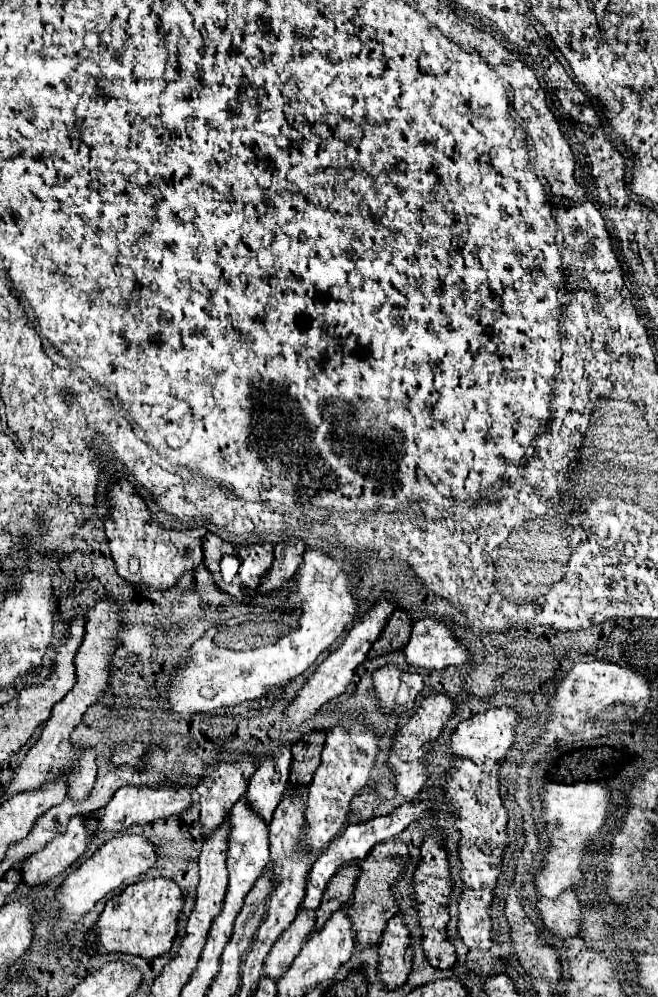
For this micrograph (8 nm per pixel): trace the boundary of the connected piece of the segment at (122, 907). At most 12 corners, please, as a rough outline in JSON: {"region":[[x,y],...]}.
{"region":[[149,879],[111,897],[85,935],[91,955],[167,953],[183,907]]}

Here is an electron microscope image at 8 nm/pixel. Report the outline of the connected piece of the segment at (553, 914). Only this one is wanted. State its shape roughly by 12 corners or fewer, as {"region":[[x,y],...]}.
{"region":[[573,891],[535,903],[543,927],[563,941],[581,937]]}

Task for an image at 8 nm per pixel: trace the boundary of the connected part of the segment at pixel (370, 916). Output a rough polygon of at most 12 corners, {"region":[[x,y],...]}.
{"region":[[379,843],[359,863],[347,907],[355,947],[379,943],[397,913],[391,887],[409,857]]}

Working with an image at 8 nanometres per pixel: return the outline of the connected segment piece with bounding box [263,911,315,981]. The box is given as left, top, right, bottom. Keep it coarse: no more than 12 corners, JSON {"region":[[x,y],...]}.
{"region":[[299,911],[275,941],[263,975],[277,981],[299,955],[315,913]]}

